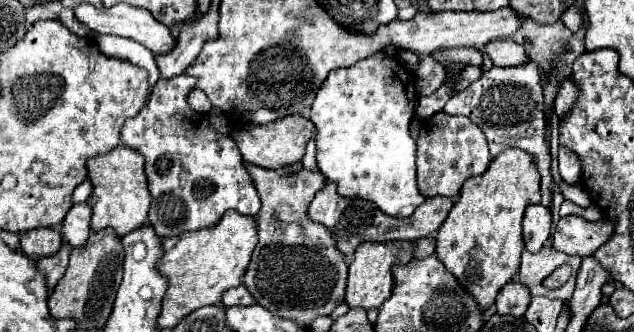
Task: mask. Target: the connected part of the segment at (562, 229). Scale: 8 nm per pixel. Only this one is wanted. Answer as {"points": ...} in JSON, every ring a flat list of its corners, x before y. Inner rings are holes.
{"points":[[565,216,559,220,553,234,553,248,565,254,593,256,613,234,613,222,607,218,599,222,587,222,581,216]]}

